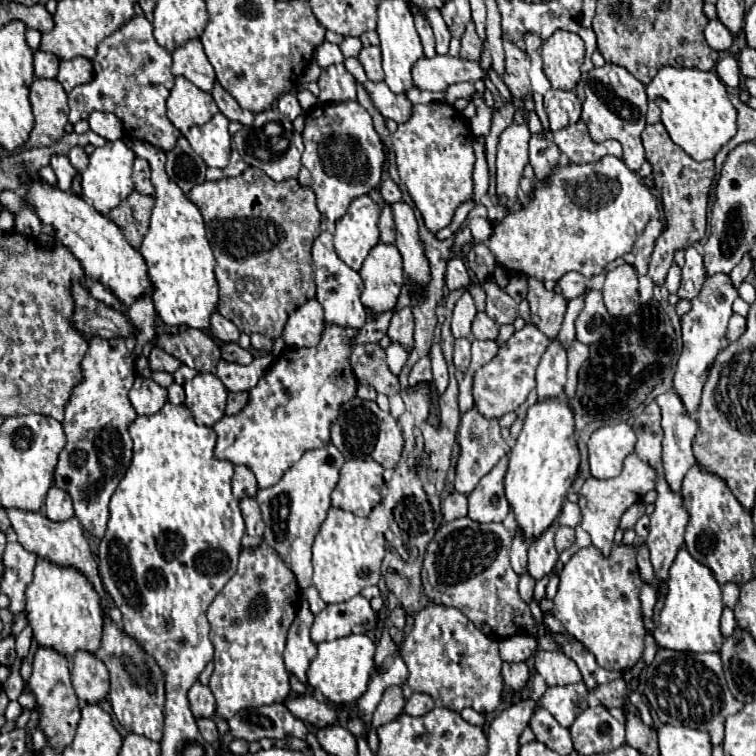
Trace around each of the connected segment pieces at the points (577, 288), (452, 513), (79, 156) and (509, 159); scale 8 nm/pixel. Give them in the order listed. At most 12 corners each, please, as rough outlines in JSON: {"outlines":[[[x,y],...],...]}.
{"outlines":[[[575,271],[559,279],[567,299],[581,295],[589,279]],[[453,491],[443,501],[445,521],[467,515],[467,495]],[[73,147],[67,157],[77,171],[85,171],[89,157],[83,147]],[[509,125],[497,147],[497,197],[519,203],[519,181],[529,163],[527,125]]]}

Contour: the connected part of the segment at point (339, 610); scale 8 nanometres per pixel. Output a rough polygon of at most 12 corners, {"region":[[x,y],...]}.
{"region":[[357,595],[315,615],[311,639],[333,641],[377,625]]}

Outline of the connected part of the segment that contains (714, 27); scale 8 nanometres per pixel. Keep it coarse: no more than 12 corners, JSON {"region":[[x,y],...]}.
{"region":[[719,19],[707,23],[705,39],[715,51],[727,51],[733,35]]}

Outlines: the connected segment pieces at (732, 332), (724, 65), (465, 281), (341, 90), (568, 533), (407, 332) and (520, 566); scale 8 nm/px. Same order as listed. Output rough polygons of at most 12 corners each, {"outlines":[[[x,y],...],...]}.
{"outlines":[[[733,313],[727,327],[729,341],[745,331],[745,319]],[[733,57],[715,65],[727,87],[739,87],[739,65]],[[459,257],[447,263],[447,289],[469,287],[469,271]],[[343,63],[319,77],[319,101],[355,101],[357,81]],[[559,527],[555,547],[563,553],[575,543],[571,527]],[[413,311],[393,313],[387,335],[411,351]],[[517,531],[511,545],[511,565],[517,575],[527,573],[527,543]]]}

